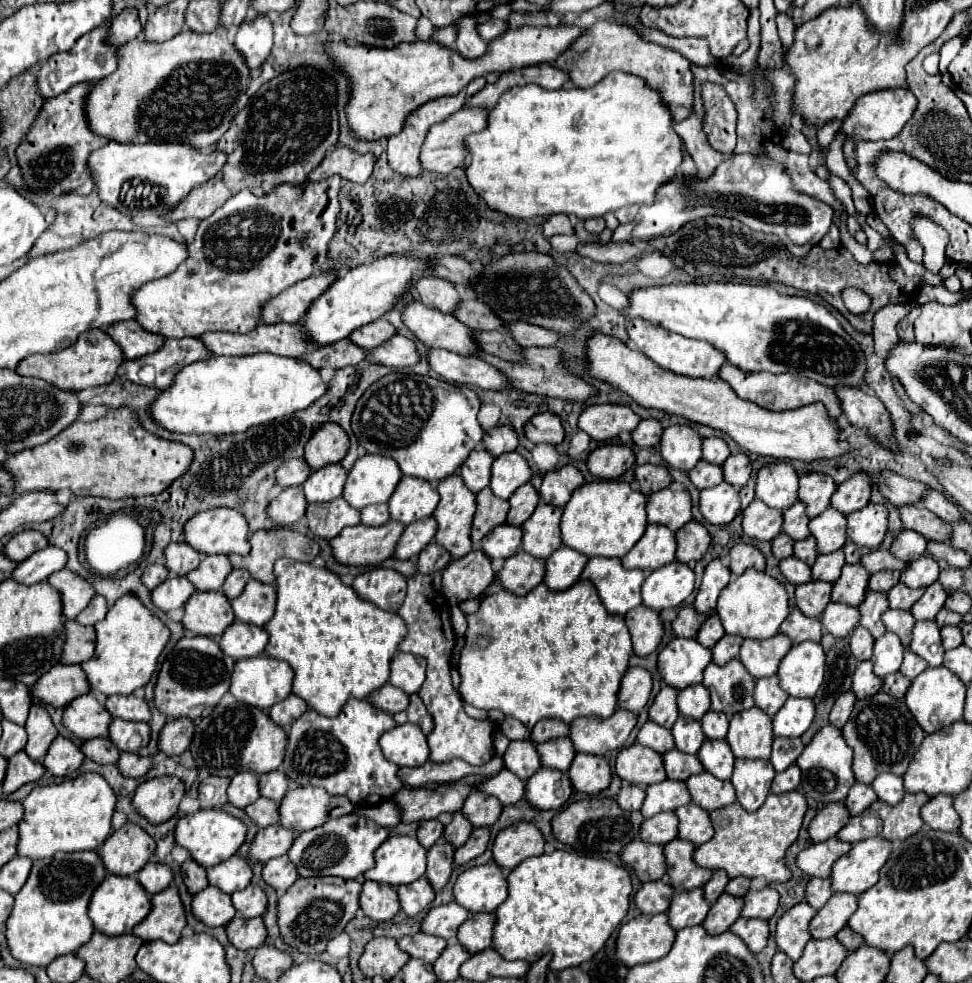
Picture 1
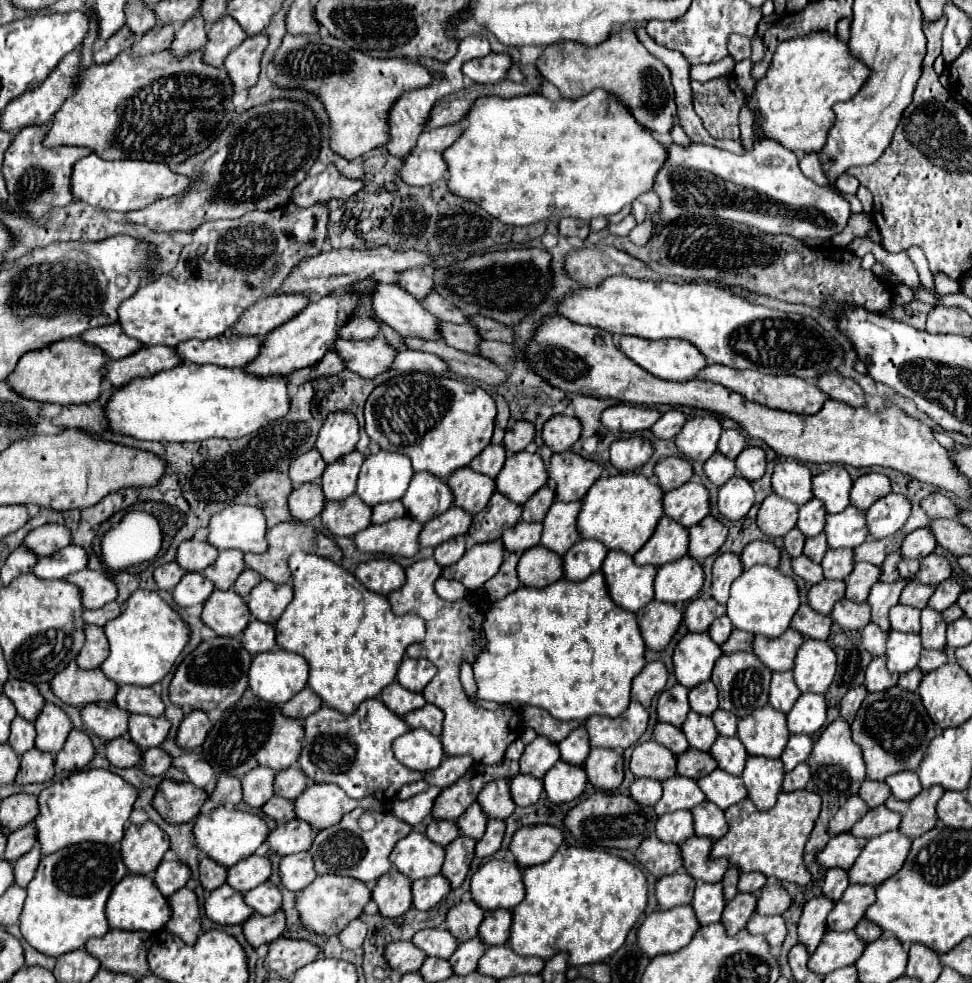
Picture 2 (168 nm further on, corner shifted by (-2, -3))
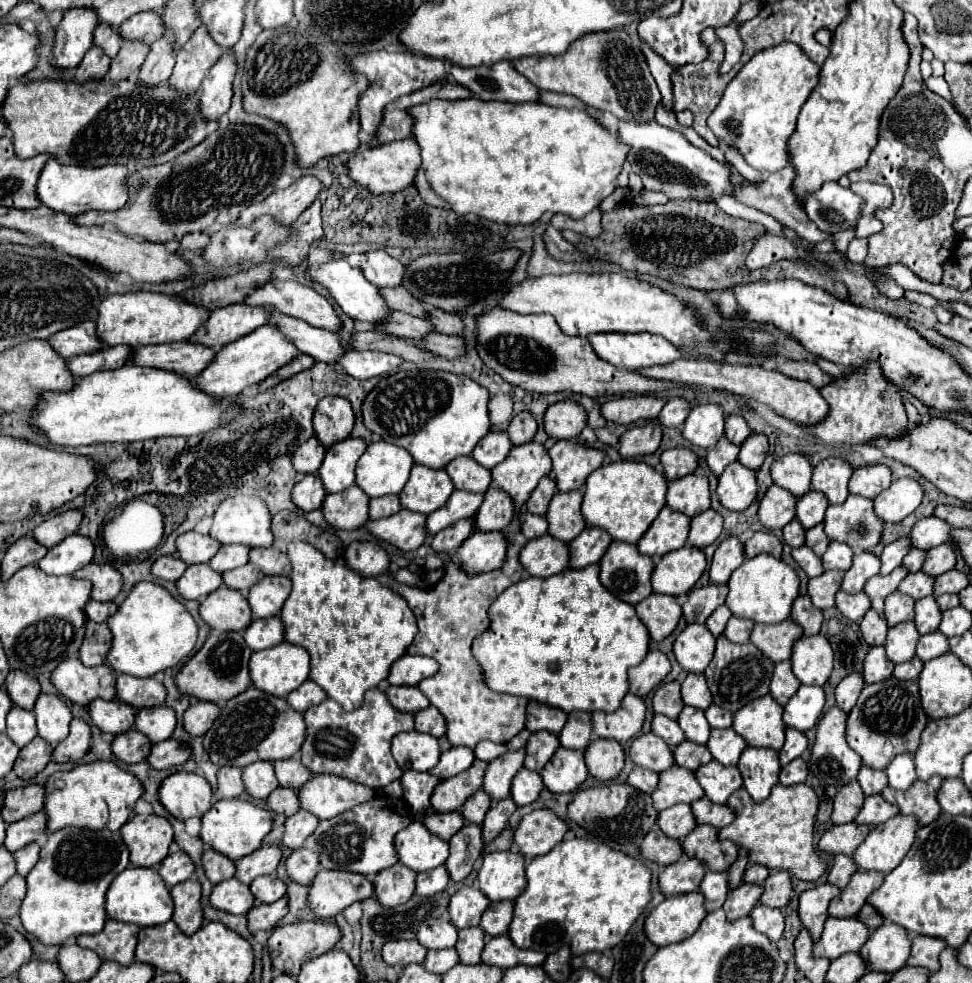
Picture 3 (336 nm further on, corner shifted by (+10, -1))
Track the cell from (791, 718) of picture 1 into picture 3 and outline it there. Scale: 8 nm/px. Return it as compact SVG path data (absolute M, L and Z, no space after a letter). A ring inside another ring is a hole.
M800 685L792 699L784 705L784 723L798 731L808 731L816 725L824 707L824 691L818 685Z

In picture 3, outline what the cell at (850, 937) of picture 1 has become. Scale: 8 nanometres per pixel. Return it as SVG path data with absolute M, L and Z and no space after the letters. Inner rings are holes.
M864 905L864 907L860 909L858 919L860 919L864 925L868 925L868 927L870 927L870 931L874 931L876 927L880 927L880 925L882 925L882 917L874 911L874 907L868 907L868 905Z

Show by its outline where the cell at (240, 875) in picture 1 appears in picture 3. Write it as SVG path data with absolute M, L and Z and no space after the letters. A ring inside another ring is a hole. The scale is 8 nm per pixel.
M262 845L252 855L246 855L244 859L236 861L236 879L242 879L242 883L250 885L256 877L274 873L280 863L282 851L274 845Z

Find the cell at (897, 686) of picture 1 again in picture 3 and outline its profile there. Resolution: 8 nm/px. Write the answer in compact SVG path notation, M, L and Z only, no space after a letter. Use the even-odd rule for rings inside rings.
M918 657L902 663L902 665L896 665L894 667L894 675L896 679L908 679L908 681L916 681L918 675L920 675L920 669L922 669L922 663Z

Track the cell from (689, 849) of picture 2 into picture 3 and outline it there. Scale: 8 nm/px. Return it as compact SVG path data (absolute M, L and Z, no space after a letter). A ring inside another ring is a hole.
M698 825L682 841L682 849L688 857L706 863L710 871L728 869L738 855L738 847L732 841L718 841L718 833L710 825Z

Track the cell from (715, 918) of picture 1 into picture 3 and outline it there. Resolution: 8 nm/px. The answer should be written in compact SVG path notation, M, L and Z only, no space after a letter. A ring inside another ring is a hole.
M742 883L734 891L730 891L728 899L724 901L724 907L722 907L726 913L726 919L736 921L740 917L746 917L756 907L760 895L762 895L760 885L746 885L746 883Z

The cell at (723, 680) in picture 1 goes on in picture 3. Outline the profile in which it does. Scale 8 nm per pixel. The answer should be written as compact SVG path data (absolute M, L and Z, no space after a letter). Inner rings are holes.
M718 637L714 659L706 667L704 677L706 677L706 683L712 691L714 705L736 713L740 707L744 707L752 699L764 697L768 693L772 671L774 671L774 663L768 657L764 657L752 643L736 645L724 637Z

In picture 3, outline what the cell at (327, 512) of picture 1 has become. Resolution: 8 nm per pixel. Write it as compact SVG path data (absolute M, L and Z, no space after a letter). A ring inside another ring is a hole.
M356 485L342 493L326 495L322 503L324 519L334 529L358 529L368 521L368 495Z

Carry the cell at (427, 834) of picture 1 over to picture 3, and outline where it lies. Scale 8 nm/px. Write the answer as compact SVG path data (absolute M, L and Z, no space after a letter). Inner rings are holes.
M452 811L452 813L428 813L424 817L424 825L440 839L450 839L462 825L464 825L464 819L458 811Z

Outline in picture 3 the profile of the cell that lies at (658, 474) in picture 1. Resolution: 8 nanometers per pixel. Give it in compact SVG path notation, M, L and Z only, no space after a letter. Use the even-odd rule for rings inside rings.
M666 449L660 455L660 465L662 465L662 473L668 481L680 479L688 473L692 473L696 469L696 455L690 449Z

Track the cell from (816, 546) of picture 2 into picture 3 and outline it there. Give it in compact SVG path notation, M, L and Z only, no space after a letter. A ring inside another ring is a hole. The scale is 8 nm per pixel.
M816 525L814 529L808 529L806 531L806 547L812 547L816 551L816 555L822 555L828 547L828 537L824 533L824 525Z

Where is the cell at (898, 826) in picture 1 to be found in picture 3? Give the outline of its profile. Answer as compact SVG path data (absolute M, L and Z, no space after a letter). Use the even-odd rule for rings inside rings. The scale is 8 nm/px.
M932 777L928 783L914 781L908 791L894 791L886 787L882 791L882 797L888 803L898 805L900 815L914 815L918 825L928 825L940 813L940 805L936 801L936 791L940 783L942 783L940 777Z

